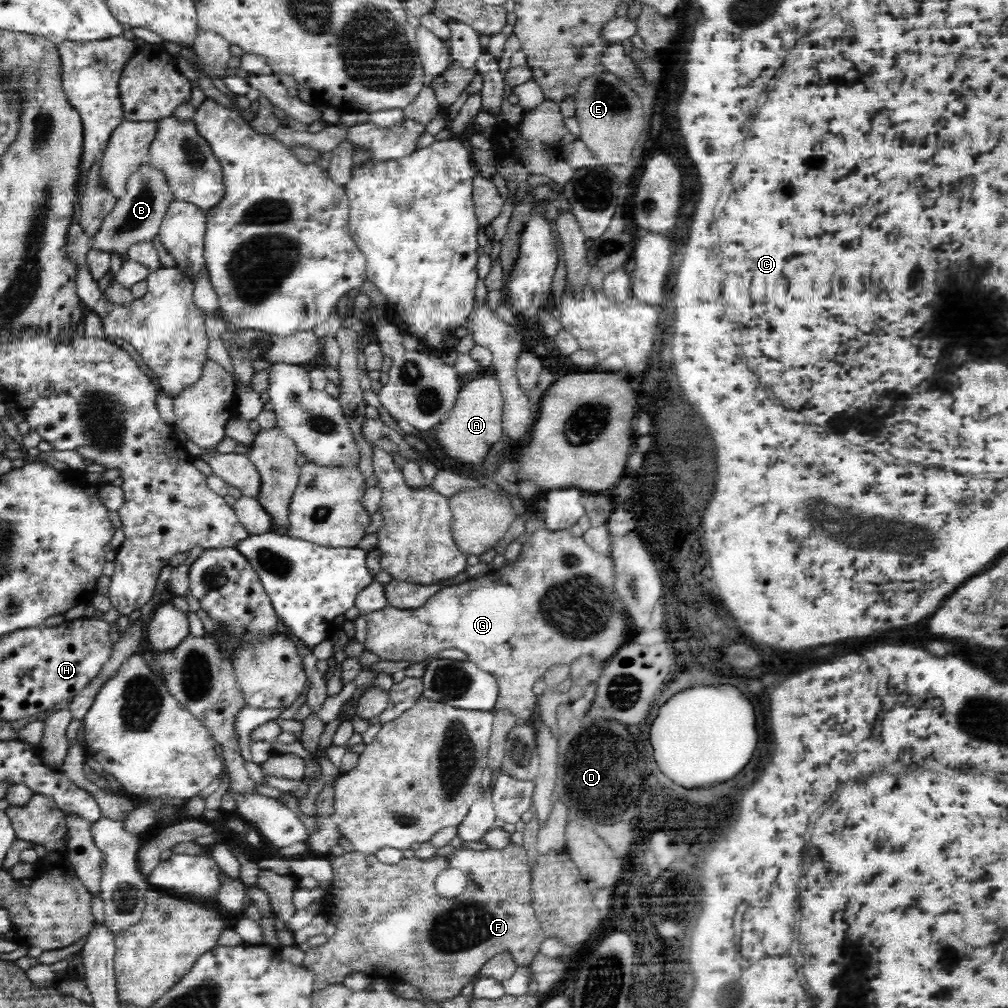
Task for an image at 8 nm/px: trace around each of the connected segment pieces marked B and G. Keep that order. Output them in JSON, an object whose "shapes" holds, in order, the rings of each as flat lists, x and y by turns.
{"shapes":[[[150,163,141,164,128,177,128,190,118,199,114,209,104,218,98,233,92,238,92,248,122,257,128,249,144,242,153,242,159,235,164,216,173,202,167,178]],[[544,526,528,536,514,562,505,563,490,576,468,580,442,587,422,605,412,609,399,609,390,605,365,616,367,635,365,650,373,652,384,662,424,662,430,655,458,649,478,669,489,673,498,686,498,695,492,712,506,710,519,720,529,721,536,715,537,699,533,694,534,683,543,678,551,666,571,665,581,656,589,656,597,665,610,658,620,644,602,642,600,634,612,616,610,604,604,598,602,584,594,578,608,557,598,556,582,537,574,537,570,529,551,531]]]}

